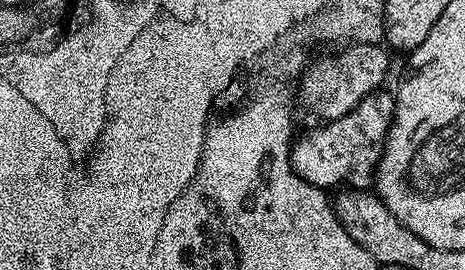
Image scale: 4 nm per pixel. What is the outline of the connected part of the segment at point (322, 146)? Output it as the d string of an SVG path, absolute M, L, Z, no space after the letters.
M391 90L370 93L350 113L327 120L294 143L294 170L308 186L317 189L368 189L373 186L384 142L396 117L396 97Z

